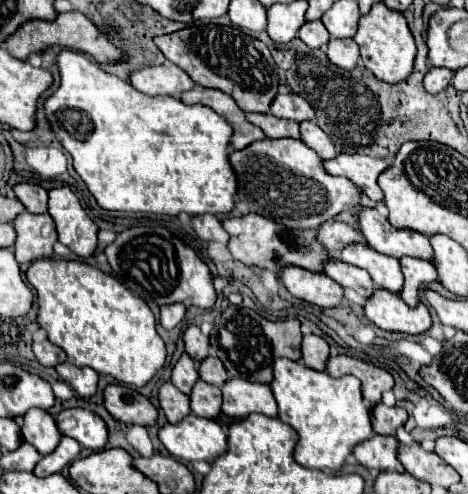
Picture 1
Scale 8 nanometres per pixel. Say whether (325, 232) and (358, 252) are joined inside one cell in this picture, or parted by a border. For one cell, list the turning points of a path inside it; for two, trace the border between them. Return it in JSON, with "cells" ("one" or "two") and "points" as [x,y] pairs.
{"cells":"two","points":[[337,255],[344,247],[349,246],[350,243],[362,242],[367,244]]}

